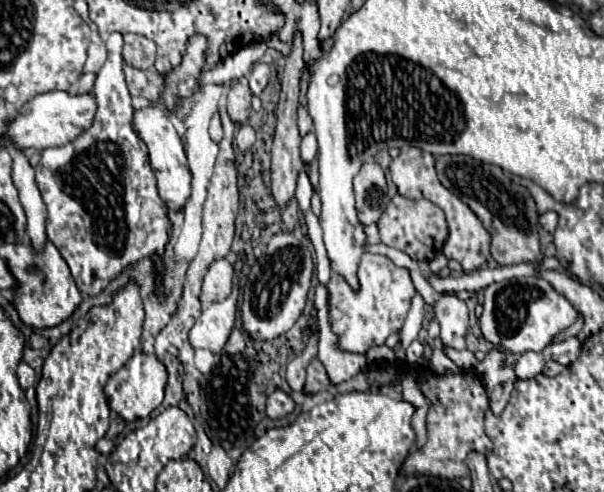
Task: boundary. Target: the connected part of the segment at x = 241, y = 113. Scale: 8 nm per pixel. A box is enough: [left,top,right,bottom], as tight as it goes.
[228,83,252,123]

